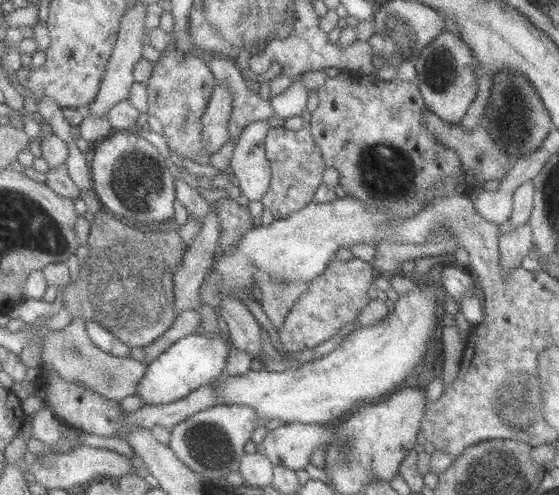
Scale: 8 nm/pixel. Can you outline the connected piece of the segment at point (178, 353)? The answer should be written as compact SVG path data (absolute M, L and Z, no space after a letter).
M224 328L218 337L209 338L209 336L210 334L202 330L188 335L171 345L148 366L147 375L143 383L139 383L139 393L137 393L145 406L161 406L180 401L193 394L193 391L213 384L226 373L225 365L227 365L229 351L234 351L232 346L229 348L227 345L227 341L231 342L231 340Z

